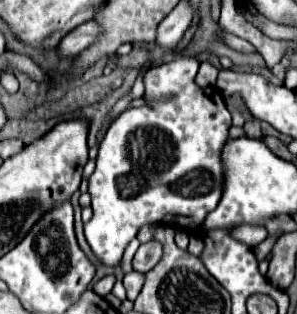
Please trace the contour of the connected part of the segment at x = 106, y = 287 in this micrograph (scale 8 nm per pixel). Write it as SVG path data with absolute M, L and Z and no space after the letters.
M106 275L106 277L102 277L102 279L94 285L94 291L96 291L98 295L106 297L106 295L112 291L114 283L116 283L116 277L114 277L114 275Z

